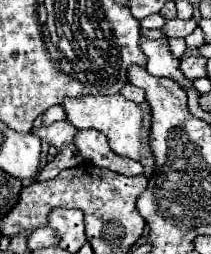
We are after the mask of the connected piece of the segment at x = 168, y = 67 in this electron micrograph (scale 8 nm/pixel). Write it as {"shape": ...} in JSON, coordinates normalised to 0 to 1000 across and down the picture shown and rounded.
{"shape":[[[673,154],[664,193],[701,232],[701,248],[692,248],[701,287],[720,287],[739,303],[806,303],[882,358],[910,350],[910,319],[891,319],[853,287],[853,232],[834,232],[806,209],[787,154]]]}

